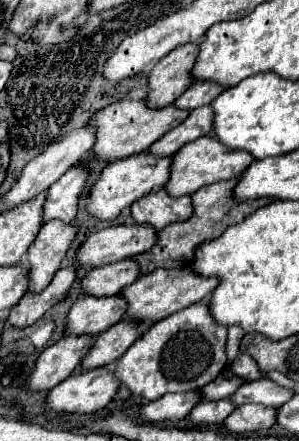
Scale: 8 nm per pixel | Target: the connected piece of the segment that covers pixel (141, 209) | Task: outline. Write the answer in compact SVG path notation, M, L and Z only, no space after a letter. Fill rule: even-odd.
M165 188L149 192L131 206L131 216L137 220L137 224L151 224L155 230L163 230L171 222L187 220L191 212L193 208L189 194L173 198Z

